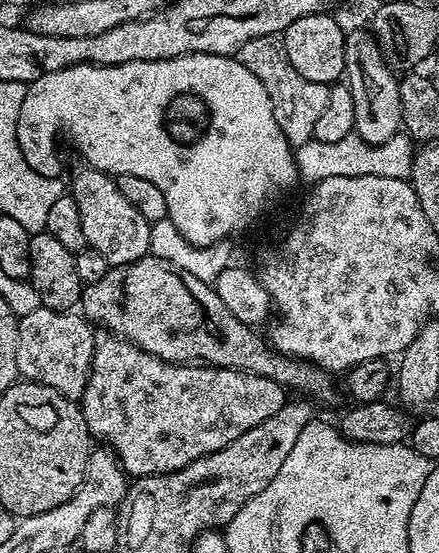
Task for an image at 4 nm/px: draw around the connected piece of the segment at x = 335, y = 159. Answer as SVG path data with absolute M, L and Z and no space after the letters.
M351 134L348 138L340 138L340 142L320 142L312 139L297 145L294 161L298 164L298 174L303 181L317 182L324 178L341 176L379 176L404 180L412 170L415 151L415 141L405 134L393 136L379 144L369 144L357 134Z

